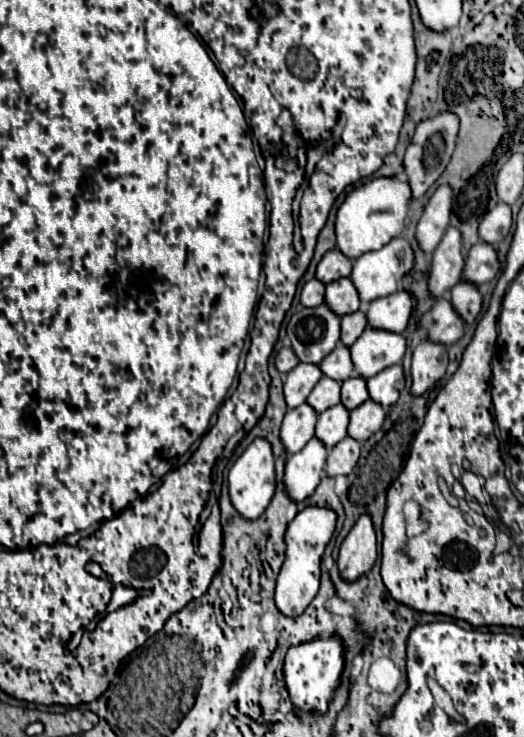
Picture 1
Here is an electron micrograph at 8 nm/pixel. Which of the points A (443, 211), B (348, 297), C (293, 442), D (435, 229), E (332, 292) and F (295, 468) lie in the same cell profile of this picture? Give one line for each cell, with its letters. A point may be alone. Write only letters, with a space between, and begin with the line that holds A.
A D
B E
C
F

